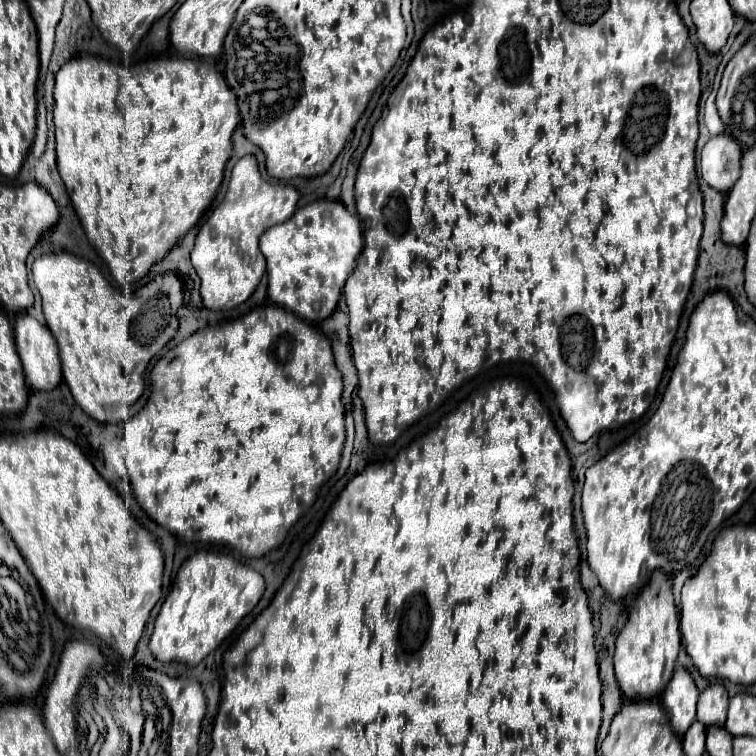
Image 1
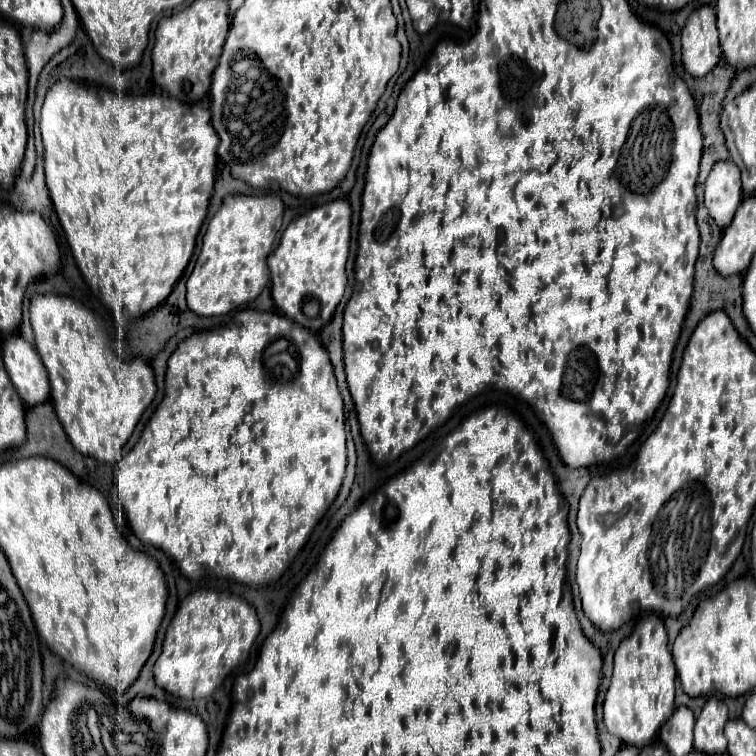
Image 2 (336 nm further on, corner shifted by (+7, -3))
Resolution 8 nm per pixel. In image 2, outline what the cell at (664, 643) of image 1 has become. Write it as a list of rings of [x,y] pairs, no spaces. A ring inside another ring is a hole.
[[[643,615],[633,633],[621,641],[615,651],[613,677],[605,695],[605,725],[625,745],[645,747],[659,735],[659,727],[675,711],[677,671],[669,651],[667,631],[659,615]]]

